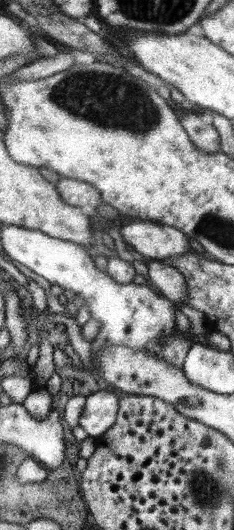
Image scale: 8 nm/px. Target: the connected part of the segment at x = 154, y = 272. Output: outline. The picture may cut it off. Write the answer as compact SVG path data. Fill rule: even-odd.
M151 259L146 265L149 275L148 283L165 297L174 302L179 301L179 304L183 306L187 301L185 276L162 260Z

